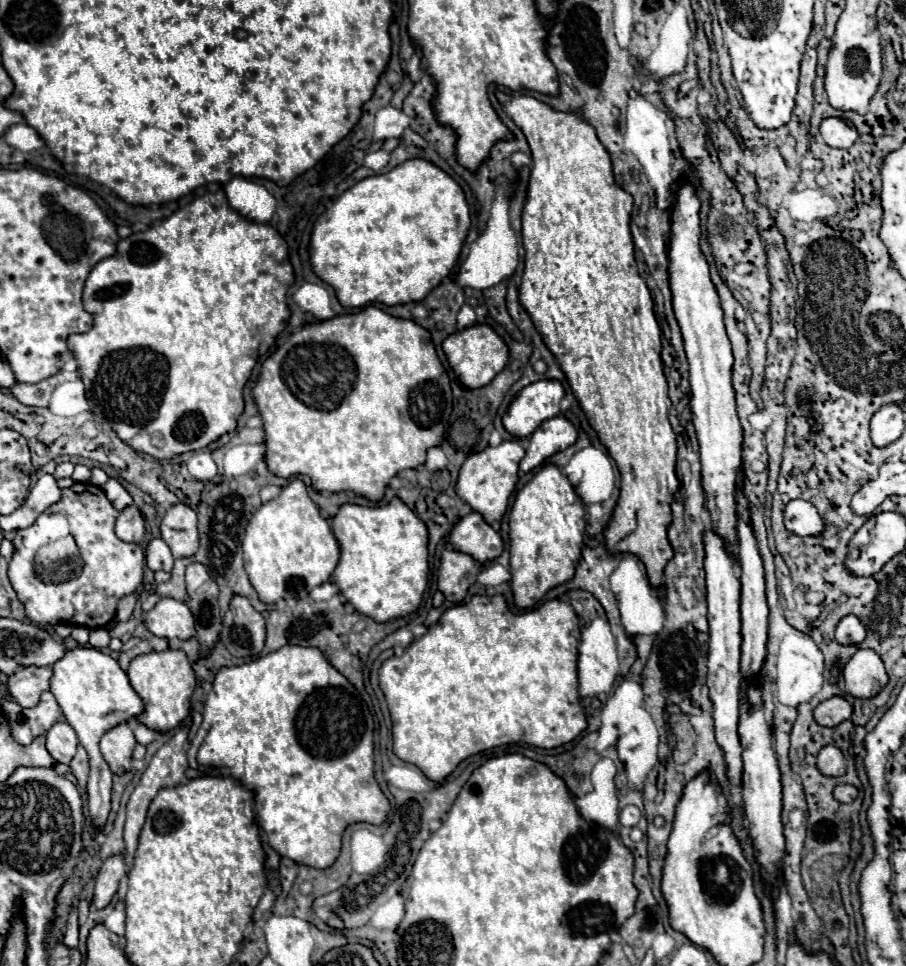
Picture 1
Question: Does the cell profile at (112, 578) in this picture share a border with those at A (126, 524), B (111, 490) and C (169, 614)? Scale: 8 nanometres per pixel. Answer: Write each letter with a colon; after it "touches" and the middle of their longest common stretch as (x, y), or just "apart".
A: touches (119, 537)
B: touches (109, 500)
C: apart

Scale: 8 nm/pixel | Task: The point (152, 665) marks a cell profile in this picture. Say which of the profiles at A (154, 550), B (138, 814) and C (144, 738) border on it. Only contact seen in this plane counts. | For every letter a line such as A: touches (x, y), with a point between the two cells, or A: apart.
A: apart
B: touches (177, 728)
C: touches (147, 726)

